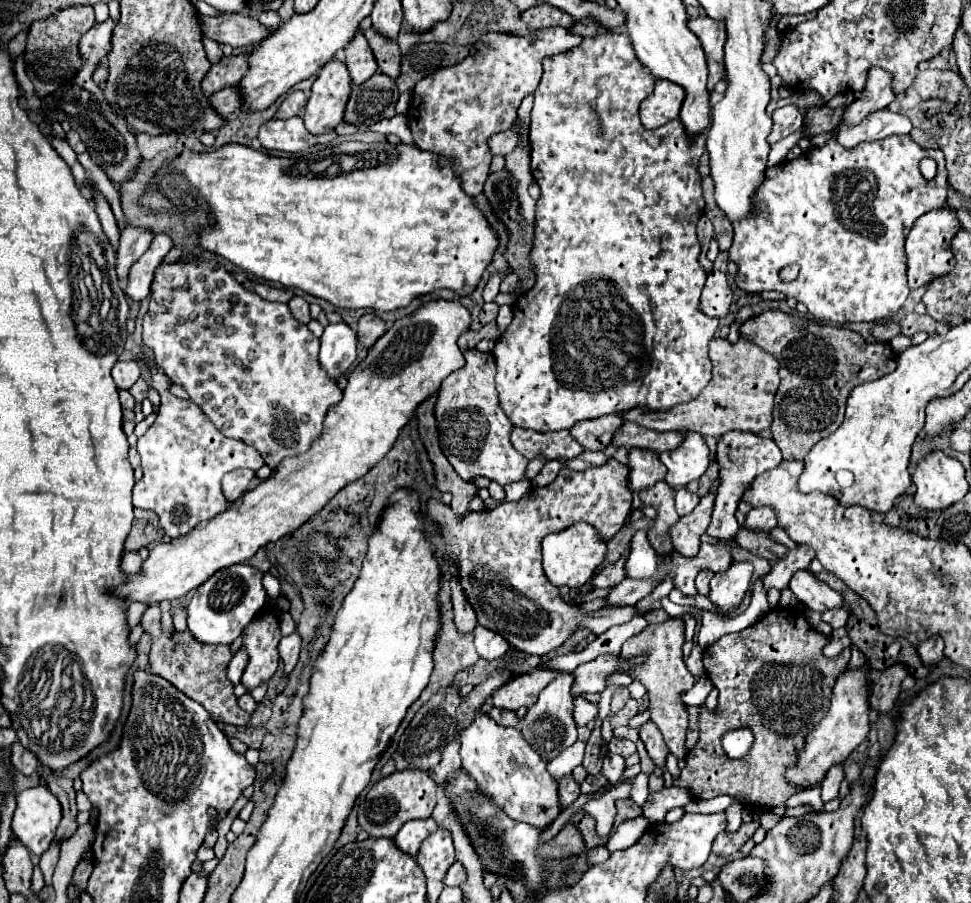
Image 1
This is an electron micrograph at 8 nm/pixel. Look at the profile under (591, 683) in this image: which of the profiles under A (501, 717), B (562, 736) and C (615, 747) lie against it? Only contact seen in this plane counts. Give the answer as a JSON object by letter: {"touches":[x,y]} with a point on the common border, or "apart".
{"A":"apart","B":{"touches":[571,685]},"C":"apart"}

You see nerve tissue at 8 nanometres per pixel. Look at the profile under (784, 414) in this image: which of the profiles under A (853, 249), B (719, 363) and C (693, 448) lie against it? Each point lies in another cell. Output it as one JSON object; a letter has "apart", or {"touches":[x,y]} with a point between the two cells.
{"A":{"touches":[822,321]},"B":{"touches":[778,372]},"C":"apart"}

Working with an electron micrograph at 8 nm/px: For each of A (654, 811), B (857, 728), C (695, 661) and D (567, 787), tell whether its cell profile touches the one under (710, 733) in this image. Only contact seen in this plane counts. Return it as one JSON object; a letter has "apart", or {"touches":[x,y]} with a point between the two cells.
{"A":{"touches":[685,789]},"B":{"touches":[811,731]},"C":{"touches":[702,660]},"D":"apart"}

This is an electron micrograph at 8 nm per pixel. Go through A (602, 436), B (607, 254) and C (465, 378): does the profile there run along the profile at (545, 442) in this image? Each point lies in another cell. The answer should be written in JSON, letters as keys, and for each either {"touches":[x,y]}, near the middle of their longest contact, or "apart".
{"A":{"touches":[575,440]},"B":{"touches":[541,431]},"C":{"touches":[515,447]}}

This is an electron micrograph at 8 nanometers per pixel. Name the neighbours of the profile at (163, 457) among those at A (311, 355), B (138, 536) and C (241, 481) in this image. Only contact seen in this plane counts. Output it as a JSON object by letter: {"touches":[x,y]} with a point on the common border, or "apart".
{"A":{"touches":[226,435]},"B":{"touches":[155,513]},"C":{"touches":[227,474]}}

